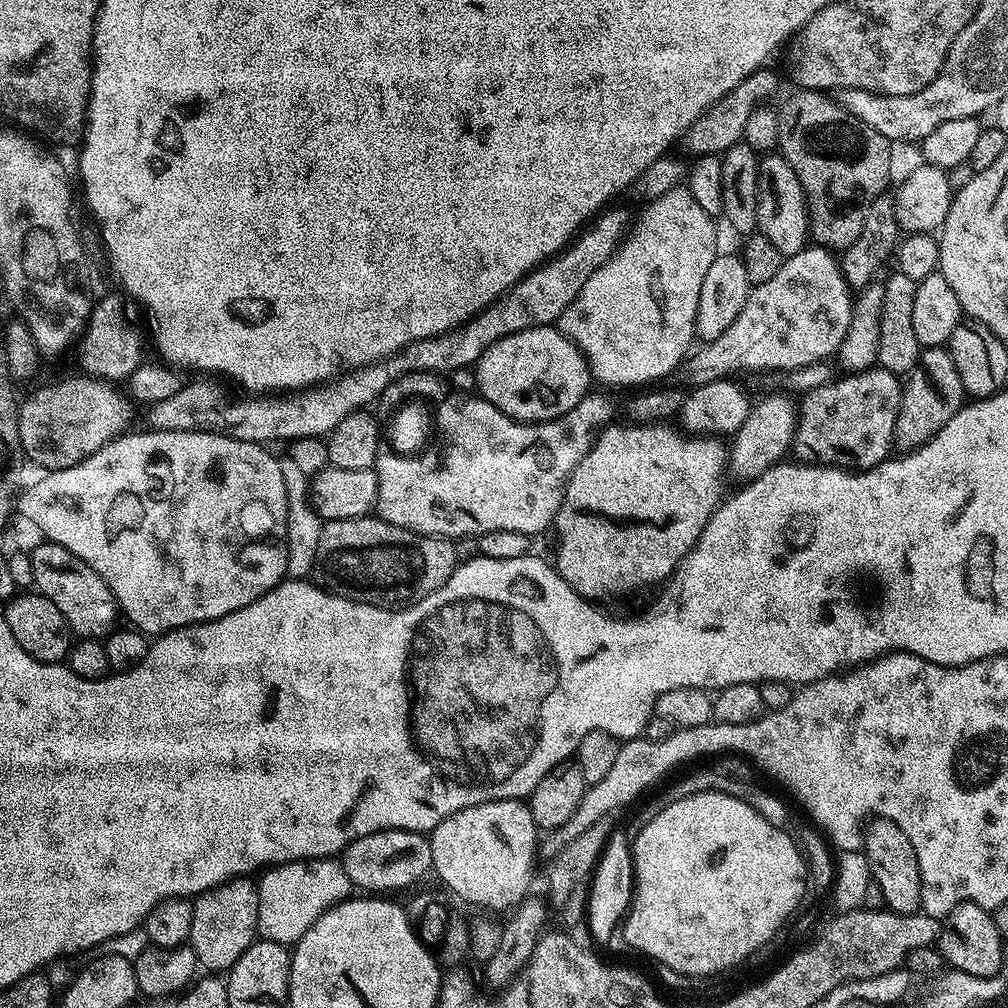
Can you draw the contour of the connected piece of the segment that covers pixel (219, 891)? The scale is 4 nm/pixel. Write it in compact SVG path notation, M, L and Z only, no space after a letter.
M233 878L225 884L201 892L192 900L192 917L188 944L194 950L197 965L212 974L224 974L242 958L242 954L257 939L258 906L256 884L248 878Z

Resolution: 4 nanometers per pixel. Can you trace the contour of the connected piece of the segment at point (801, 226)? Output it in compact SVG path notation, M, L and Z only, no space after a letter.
M764 154L759 157L757 190L758 218L756 226L759 235L770 238L782 255L787 258L798 254L810 240L808 230L808 204L804 200L802 182L798 182L798 174L785 162L779 154Z

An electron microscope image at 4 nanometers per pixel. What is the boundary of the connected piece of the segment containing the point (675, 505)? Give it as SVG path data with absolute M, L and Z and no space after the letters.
M613 422L596 437L592 448L578 462L578 466L570 474L567 484L564 486L564 497L560 503L560 509L554 521L554 533L556 540L560 543L560 553L554 559L554 567L560 577L577 592L593 602L600 602L603 596L624 596L635 588L644 588L647 584L659 585L667 581L675 573L676 568L684 561L686 554L698 542L706 522L712 517L721 503L720 487L724 484L726 477L726 448L716 438L691 438L682 434L676 434L677 429L664 424L641 424L639 426L627 426L623 428L619 422Z

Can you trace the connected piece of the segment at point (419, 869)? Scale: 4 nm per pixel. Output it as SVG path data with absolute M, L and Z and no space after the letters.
M387 828L384 832L366 834L354 842L350 842L342 853L342 863L346 874L350 878L353 889L365 888L368 894L392 894L395 888L408 888L416 884L424 875L429 875L432 867L432 851L430 839L427 835L418 832L407 832L397 828Z

